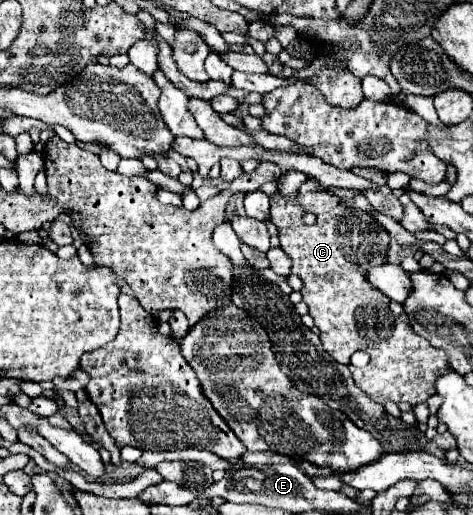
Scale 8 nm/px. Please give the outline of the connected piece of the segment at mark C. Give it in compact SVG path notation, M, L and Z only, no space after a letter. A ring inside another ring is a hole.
M305 181L297 191L295 201L289 201L281 195L271 199L271 221L279 231L281 249L293 261L291 271L303 281L301 295L309 305L309 315L321 331L323 349L335 361L347 365L353 373L355 383L359 383L359 387L377 403L383 405L387 399L395 403L407 401L411 405L427 401L435 393L435 375L439 375L443 367L449 367L449 359L441 349L435 349L425 337L413 331L401 303L389 299L367 281L367 267L387 263L389 249L389 235L387 231L383 231L383 227L379 227L375 217L367 215L367 211L355 211L355 207L347 207L345 199L331 195L315 181ZM307 213L315 215L315 223L309 225L303 221ZM355 351L365 351L371 357L365 367L351 365L351 355Z

